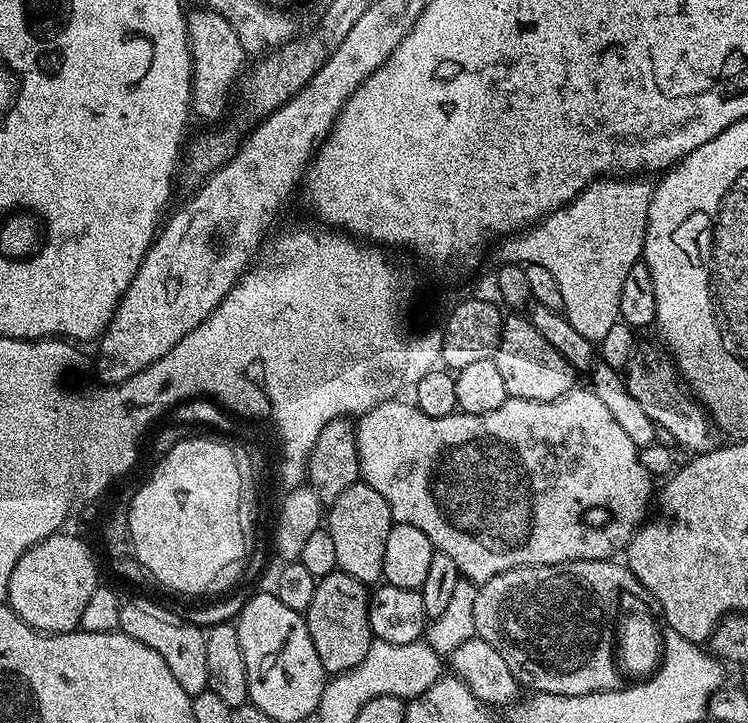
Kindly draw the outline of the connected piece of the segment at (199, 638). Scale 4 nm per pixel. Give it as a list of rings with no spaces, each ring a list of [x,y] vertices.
[[[124,600],[120,605],[119,631],[130,638],[142,642],[142,646],[150,646],[154,654],[162,657],[162,662],[170,666],[170,674],[178,678],[178,686],[186,690],[188,696],[197,696],[208,691],[208,675],[206,674],[206,638],[205,629],[196,624],[187,624],[179,620],[172,612],[159,608],[152,600]]]

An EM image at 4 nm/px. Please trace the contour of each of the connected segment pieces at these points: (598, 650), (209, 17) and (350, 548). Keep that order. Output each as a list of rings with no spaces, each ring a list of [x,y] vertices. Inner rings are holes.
[[[609,558],[607,560],[571,560],[568,564],[528,564],[524,568],[506,570],[502,574],[490,578],[476,589],[476,597],[474,598],[476,636],[481,640],[490,642],[490,646],[494,646],[494,650],[498,650],[498,654],[502,654],[502,658],[506,658],[506,666],[510,666],[516,681],[525,689],[532,688],[530,690],[533,693],[576,696],[615,689],[622,680],[620,673],[616,670],[614,649],[615,620],[618,613],[619,598],[625,592],[647,601],[649,595],[648,591],[642,586],[642,582],[638,582],[638,578],[634,578],[634,574],[628,569],[627,563],[615,564],[614,561],[615,559]]]
[[[197,7],[195,11],[189,11],[186,16],[188,49],[192,55],[191,111],[195,115],[197,112],[204,120],[216,120],[228,108],[228,91],[231,90],[232,83],[234,83],[234,88],[245,67],[246,53],[234,32],[234,26],[230,26],[230,22],[226,22],[226,18],[222,18],[216,12],[208,11],[207,8]]]
[[[357,482],[342,490],[326,512],[326,527],[330,538],[334,538],[334,555],[338,558],[337,569],[366,586],[375,585],[384,574],[386,538],[393,523],[386,498],[382,498],[382,494],[369,484]]]

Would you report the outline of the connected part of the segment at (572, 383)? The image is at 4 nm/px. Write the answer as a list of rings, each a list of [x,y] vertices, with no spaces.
[[[508,314],[503,317],[500,325],[500,341],[496,343],[494,359],[502,379],[506,381],[509,397],[513,400],[554,402],[554,398],[562,398],[562,394],[566,394],[578,384],[577,369],[572,368],[570,362],[566,362],[566,358],[562,358],[562,354],[558,354],[558,350],[554,350],[554,346],[550,346],[550,342],[546,342],[546,338],[542,338],[542,334],[538,334],[538,330],[534,330],[530,321],[520,314]]]

